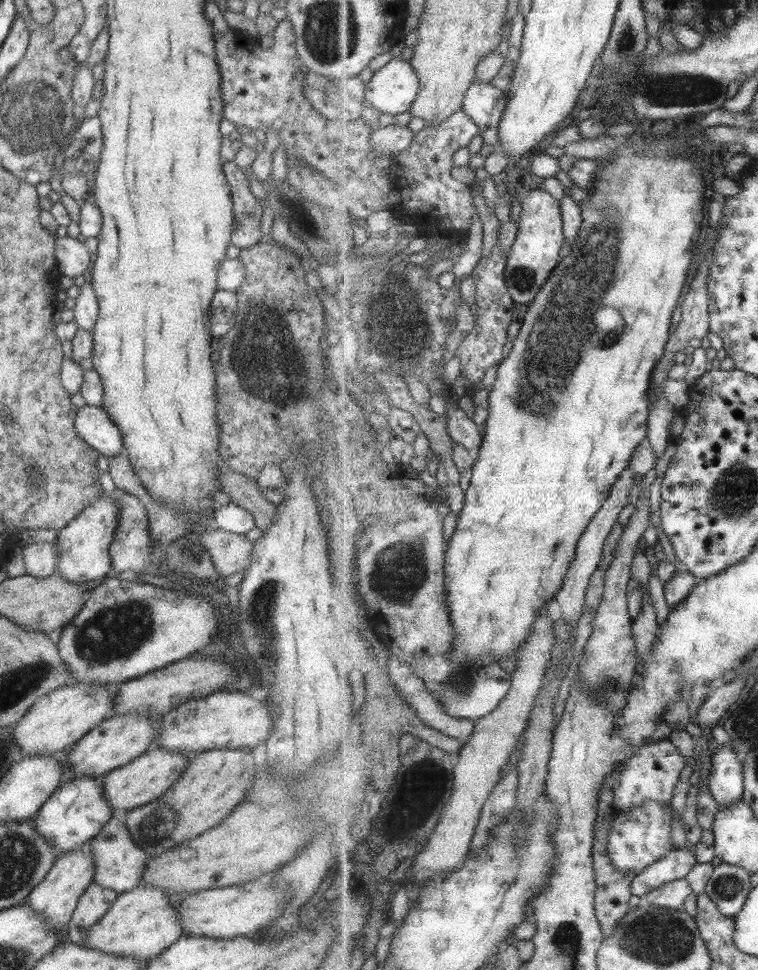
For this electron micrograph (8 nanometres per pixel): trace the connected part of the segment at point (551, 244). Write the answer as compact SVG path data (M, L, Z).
M533 189L521 201L522 211L517 222L516 242L511 247L505 269L506 281L511 296L517 305L529 306L538 297L543 285L561 261L561 248L565 244L562 202L553 198L545 189Z

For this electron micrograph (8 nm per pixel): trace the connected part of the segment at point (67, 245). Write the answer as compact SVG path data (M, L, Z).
M67 235L55 239L54 258L61 276L68 276L72 279L82 275L83 270L87 270L91 262L91 254L86 246Z

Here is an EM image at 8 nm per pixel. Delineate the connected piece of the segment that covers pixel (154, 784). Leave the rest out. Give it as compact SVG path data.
M149 748L136 756L131 762L110 770L100 777L100 788L108 806L131 810L132 808L147 805L151 799L163 794L164 790L178 777L182 768L188 763L187 756L178 752L167 752L162 748Z

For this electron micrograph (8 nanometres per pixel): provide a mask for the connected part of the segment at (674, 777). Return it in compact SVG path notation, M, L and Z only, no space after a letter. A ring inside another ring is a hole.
M668 738L655 742L647 742L635 749L636 754L628 762L623 762L621 769L611 775L614 788L612 804L616 810L632 810L634 806L655 799L669 801L673 798L675 786L681 778L681 770L685 768L685 757L673 746Z

